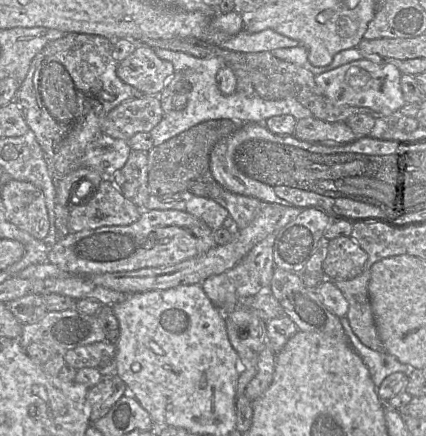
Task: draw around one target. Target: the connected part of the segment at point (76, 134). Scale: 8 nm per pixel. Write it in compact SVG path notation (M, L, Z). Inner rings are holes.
M67 33L63 38L49 42L32 60L28 74L20 84L16 93L16 102L24 112L24 118L28 127L35 133L36 139L41 146L47 163L48 170L55 181L63 178L68 173L82 166L82 158L88 144L102 135L101 124L106 115L119 104L141 98L144 94L136 88L124 83L117 75L118 62L113 58L114 40L99 35Z

